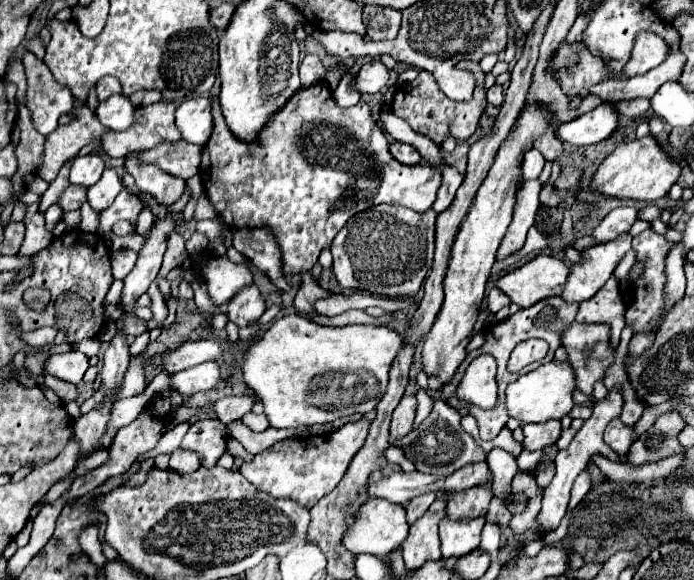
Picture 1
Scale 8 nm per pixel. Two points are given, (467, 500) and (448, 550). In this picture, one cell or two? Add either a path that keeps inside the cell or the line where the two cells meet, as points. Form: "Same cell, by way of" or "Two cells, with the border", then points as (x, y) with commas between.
Two cells, with the border (446, 516), (448, 516), (450, 519), (453, 519), (454, 521), (461, 521), (462, 519), (469, 518), (486, 517)

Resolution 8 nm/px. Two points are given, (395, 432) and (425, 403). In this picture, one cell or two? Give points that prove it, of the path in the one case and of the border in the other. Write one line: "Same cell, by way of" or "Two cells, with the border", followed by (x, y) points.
Two cells, with the border (413, 430), (412, 428), (414, 425), (415, 414), (417, 410), (417, 399), (415, 395)

